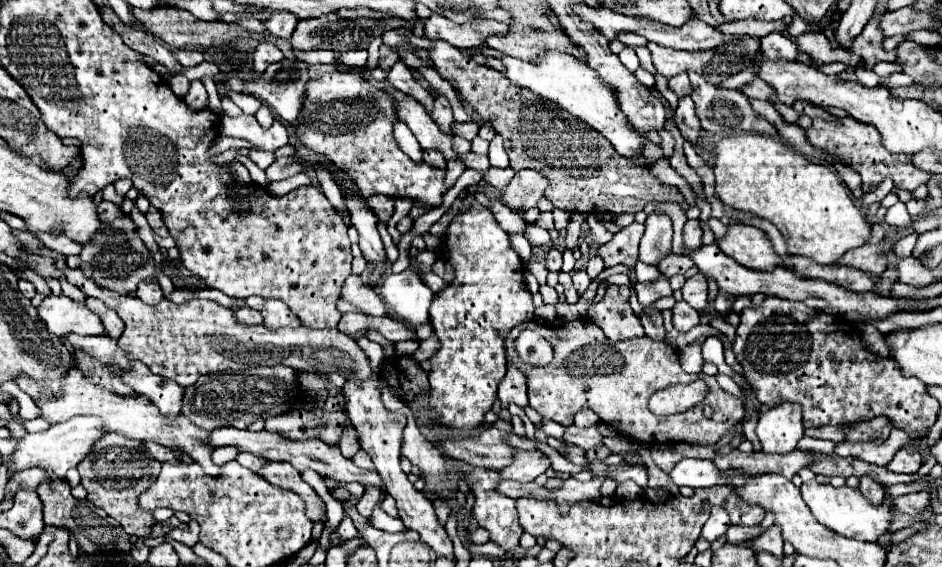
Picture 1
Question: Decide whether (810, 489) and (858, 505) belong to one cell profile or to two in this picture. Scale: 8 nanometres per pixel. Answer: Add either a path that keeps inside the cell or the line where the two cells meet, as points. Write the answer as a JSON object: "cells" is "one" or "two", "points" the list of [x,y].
{"cells":"one","points":[[850,514]]}

